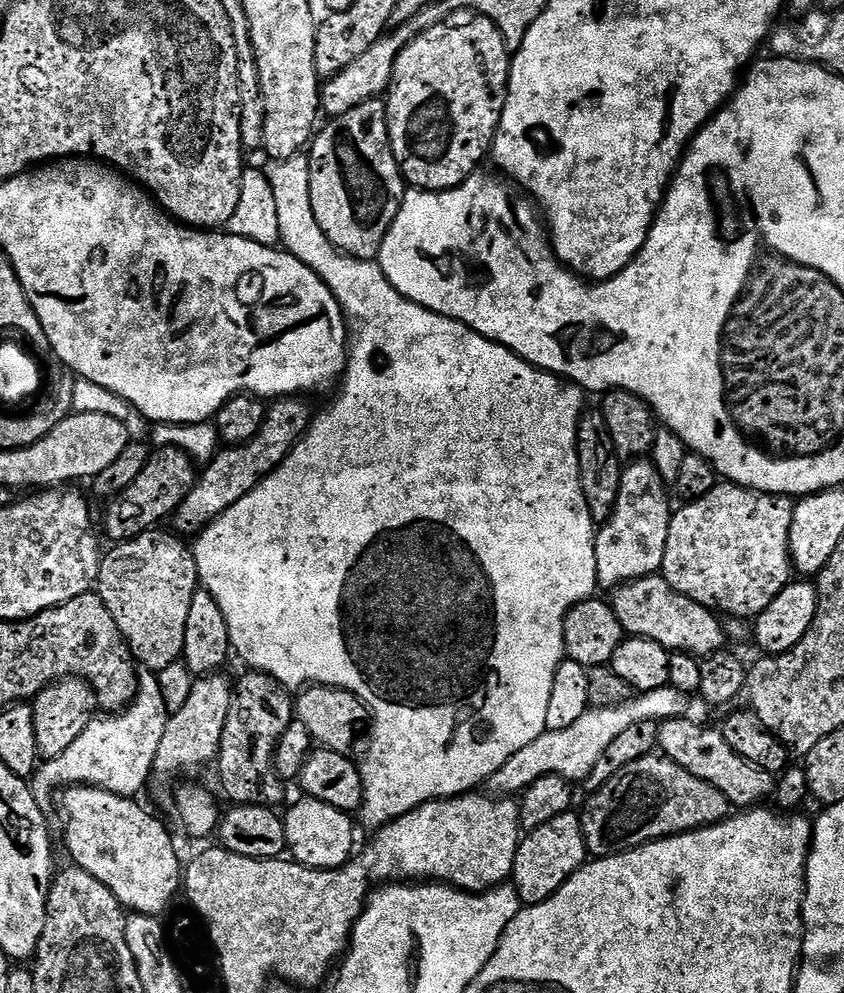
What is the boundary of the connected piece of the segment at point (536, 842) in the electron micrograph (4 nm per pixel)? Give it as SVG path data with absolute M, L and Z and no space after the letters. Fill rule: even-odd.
M575 811L558 814L558 818L546 822L546 826L531 829L520 841L510 877L520 895L521 905L540 904L553 896L579 868L584 867L589 856L588 847L584 845L584 826Z

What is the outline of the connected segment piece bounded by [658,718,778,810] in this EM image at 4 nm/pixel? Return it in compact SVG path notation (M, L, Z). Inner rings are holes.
M688 719L665 720L660 724L658 748L663 755L682 766L682 770L690 770L694 778L702 778L702 782L710 782L710 786L722 790L733 809L751 810L763 805L767 801L764 799L767 796L769 799L775 793L777 777L746 762L746 758L742 758L742 754L738 754L738 750L734 750L730 747L730 742L726 742L719 727L707 728L704 724L695 724Z

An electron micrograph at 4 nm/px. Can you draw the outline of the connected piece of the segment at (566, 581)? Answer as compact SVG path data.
M301 154L292 156L288 160L272 160L267 165L266 171L268 181L274 190L274 202L278 205L278 230L280 231L280 244L290 253L297 256L334 294L334 298L342 306L344 315L350 325L350 336L355 343L351 345L348 354L348 366L344 369L342 383L339 385L340 397L321 414L320 417L311 421L310 427L300 441L292 448L292 453L283 462L264 477L264 481L258 485L246 498L234 502L230 510L222 513L209 528L205 528L194 540L194 551L196 553L196 575L199 583L206 591L218 602L218 610L226 618L228 627L228 643L231 651L236 652L248 663L249 669L265 672L267 676L275 678L279 684L284 685L289 690L300 690L305 686L323 686L326 688L342 688L345 692L353 692L360 699L365 708L370 713L370 728L372 724L372 741L368 744L368 753L364 756L364 761L359 761L358 767L362 786L364 787L364 801L358 809L358 820L364 824L369 824L372 830L379 830L391 820L397 820L400 816L405 816L410 810L422 806L431 800L446 800L449 798L459 798L471 793L479 784L483 785L493 776L518 750L523 750L525 746L530 746L542 733L547 732L546 712L550 703L551 690L554 687L555 672L566 659L564 651L564 619L568 612L576 604L580 604L593 595L592 591L597 591L596 582L596 533L597 525L593 523L590 510L587 509L586 497L582 492L582 482L580 481L579 470L579 451L576 448L576 431L579 429L579 422L582 413L585 411L584 396L585 389L579 388L561 377L555 376L552 372L544 372L541 368L535 368L533 364L526 363L522 358L518 358L508 348L496 344L493 340L487 340L482 334L471 332L462 322L446 318L437 312L426 310L414 302L410 302L384 277L384 271L380 268L376 260L356 260L353 256L345 256L340 249L336 248L326 238L322 226L318 226L318 218L314 218L314 206L310 202L310 166L308 165L307 155Z

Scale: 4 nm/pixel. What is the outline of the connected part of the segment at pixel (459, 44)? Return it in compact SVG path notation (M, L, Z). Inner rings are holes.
M457 10L430 26L424 32L418 33L414 39L407 44L398 54L394 74L392 75L392 87L386 93L386 107L388 109L388 137L394 158L398 162L400 172L404 175L405 181L413 189L425 192L445 192L447 188L456 188L466 177L481 167L480 164L489 155L492 141L496 138L496 131L502 118L504 100L508 96L508 69L510 67L510 53L508 45L505 44L498 26L490 18L481 16L480 13L471 10Z

